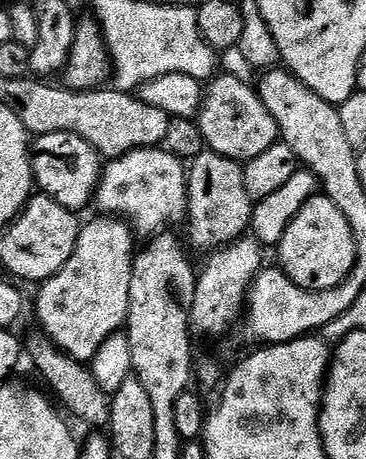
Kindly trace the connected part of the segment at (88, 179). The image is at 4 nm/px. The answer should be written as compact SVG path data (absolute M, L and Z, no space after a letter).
M47 132L39 135L32 144L32 155L28 163L32 180L39 184L41 191L62 208L78 214L86 203L93 201L100 179L100 157L94 147L71 132Z

